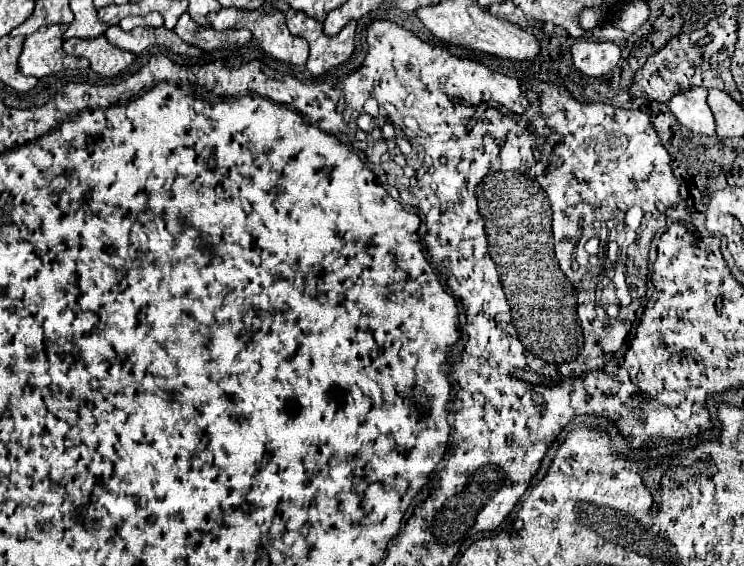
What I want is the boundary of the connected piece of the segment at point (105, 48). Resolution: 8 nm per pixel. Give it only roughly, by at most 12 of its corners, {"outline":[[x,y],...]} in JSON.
{"outline":[[105,36],[69,38],[67,54],[83,56],[91,70],[113,78],[133,62]]}

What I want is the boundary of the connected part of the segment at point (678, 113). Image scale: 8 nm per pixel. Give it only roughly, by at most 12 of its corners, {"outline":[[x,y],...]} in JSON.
{"outline":[[707,90],[669,100],[671,114],[695,134],[715,134]]}

